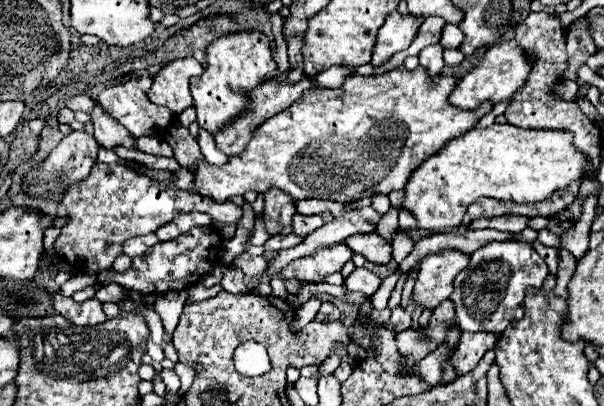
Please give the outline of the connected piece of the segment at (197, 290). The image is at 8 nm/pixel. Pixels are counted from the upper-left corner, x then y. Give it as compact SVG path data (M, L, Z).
M196 284L188 288L188 297L186 302L193 303L193 302L200 302L209 298L212 298L217 295L218 292L222 290L221 284L216 284L211 288L206 288L203 285Z

